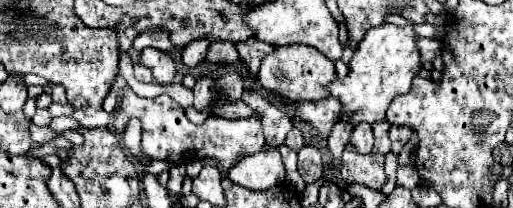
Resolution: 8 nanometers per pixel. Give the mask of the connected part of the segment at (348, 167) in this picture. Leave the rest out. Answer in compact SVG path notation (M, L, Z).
M350 144L342 154L342 166L338 166L338 172L344 182L348 184L358 182L372 190L380 190L388 180L382 164L370 162L370 156L358 156L356 152L352 152Z

